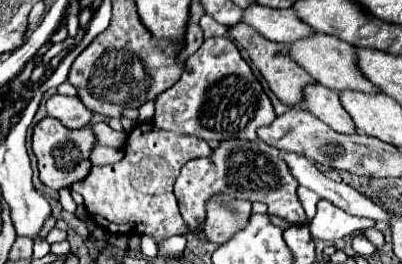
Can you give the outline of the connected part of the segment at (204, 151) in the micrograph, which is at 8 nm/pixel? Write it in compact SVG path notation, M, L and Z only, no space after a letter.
M153 123L135 125L125 141L125 157L119 163L93 167L89 177L75 183L71 191L83 195L89 217L97 227L107 229L107 233L151 235L157 243L161 243L167 237L189 233L173 195L173 183L189 159L205 157L209 153L211 147L195 135L163 131Z

